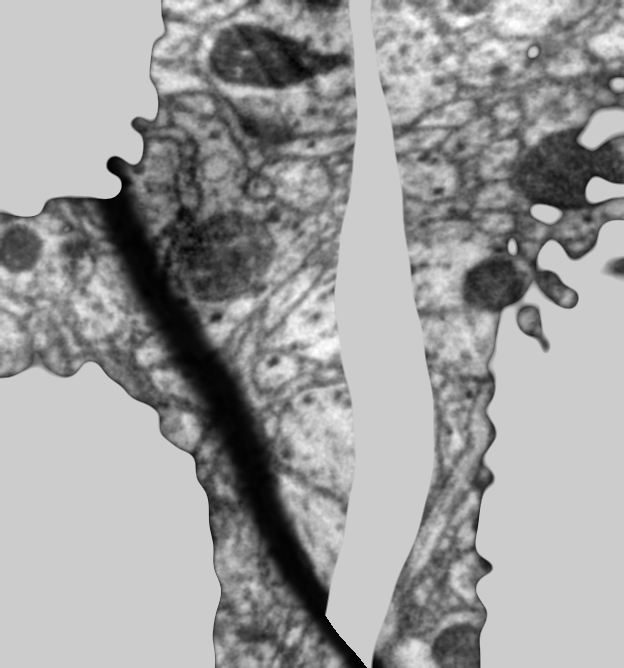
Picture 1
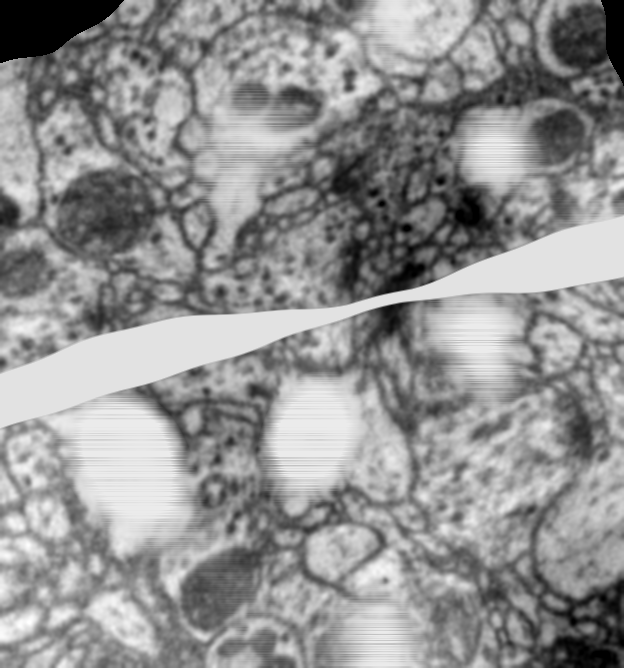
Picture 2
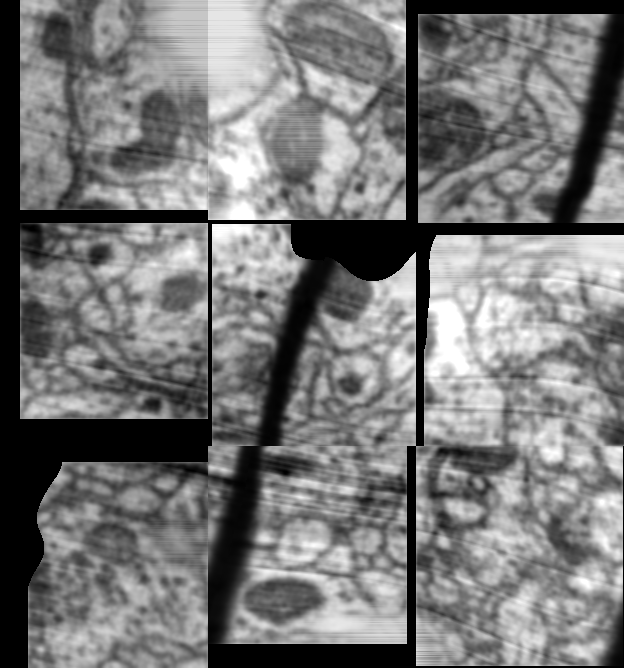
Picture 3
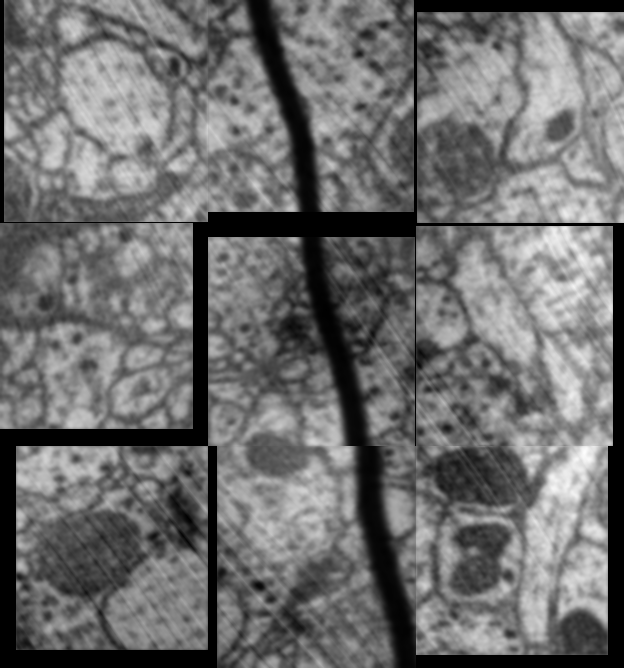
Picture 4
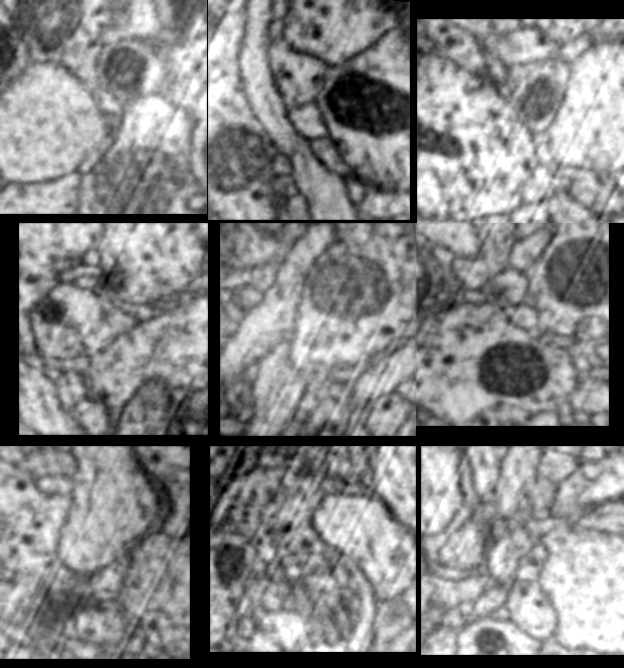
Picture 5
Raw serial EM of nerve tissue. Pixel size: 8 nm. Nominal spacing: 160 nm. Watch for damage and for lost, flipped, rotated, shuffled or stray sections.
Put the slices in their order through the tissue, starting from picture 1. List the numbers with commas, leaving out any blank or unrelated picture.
1, 5, 3, 2, 4

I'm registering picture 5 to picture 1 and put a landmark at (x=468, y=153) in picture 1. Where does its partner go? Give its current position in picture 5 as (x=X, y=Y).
(x=505, y=230)

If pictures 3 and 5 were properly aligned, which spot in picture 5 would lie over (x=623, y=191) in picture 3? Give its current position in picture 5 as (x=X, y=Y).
(x=498, y=163)

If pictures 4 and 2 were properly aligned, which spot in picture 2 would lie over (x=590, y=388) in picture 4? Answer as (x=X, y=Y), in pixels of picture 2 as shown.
(x=94, y=537)

